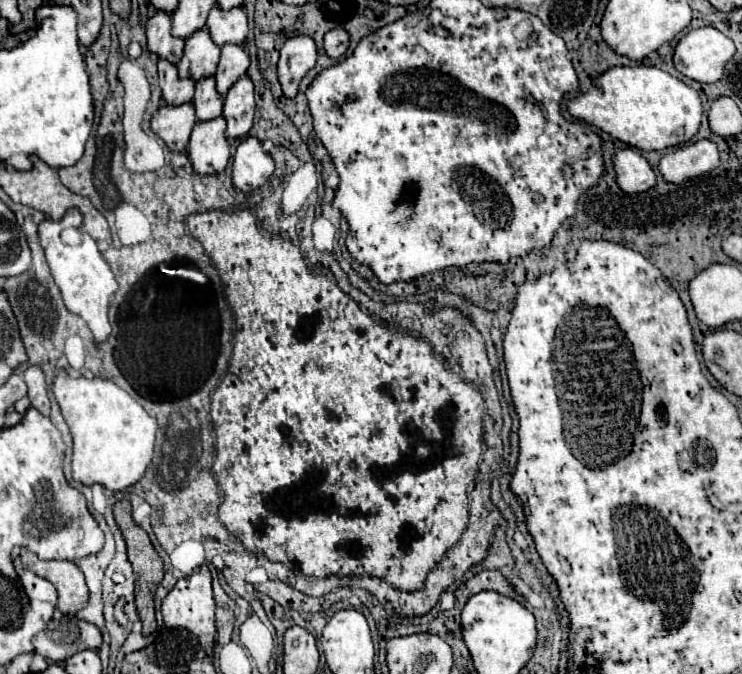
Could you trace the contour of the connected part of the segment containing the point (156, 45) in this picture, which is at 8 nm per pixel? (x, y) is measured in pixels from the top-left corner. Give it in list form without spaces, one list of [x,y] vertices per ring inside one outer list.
[[[157,10],[155,16],[149,18],[147,26],[147,48],[149,52],[167,58],[169,62],[179,62],[183,56],[185,40],[171,36],[171,14]]]

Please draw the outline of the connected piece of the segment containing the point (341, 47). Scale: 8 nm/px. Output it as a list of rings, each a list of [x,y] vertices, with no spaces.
[[[333,28],[325,34],[325,52],[331,58],[341,58],[347,52],[349,36],[343,28]]]

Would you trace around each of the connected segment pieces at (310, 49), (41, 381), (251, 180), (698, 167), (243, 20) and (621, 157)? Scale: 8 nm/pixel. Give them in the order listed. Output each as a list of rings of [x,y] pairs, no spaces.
[[[293,36],[281,48],[279,82],[287,98],[295,98],[305,74],[317,64],[317,46],[309,36]]]
[[[31,366],[25,370],[25,382],[29,386],[29,400],[31,404],[43,412],[43,416],[49,416],[49,394],[47,394],[47,384],[41,368]]]
[[[247,136],[233,158],[233,184],[241,192],[251,192],[263,186],[275,170],[275,162],[255,136]]]
[[[699,140],[673,152],[667,152],[659,160],[657,168],[665,182],[683,184],[685,180],[691,180],[699,174],[713,170],[717,164],[719,164],[717,146],[711,140]]]
[[[215,6],[209,12],[207,28],[217,46],[243,44],[243,40],[247,38],[247,30],[249,30],[245,8],[239,6],[239,8],[231,8],[223,12],[223,8]]]
[[[621,148],[613,156],[615,182],[623,192],[647,192],[655,186],[655,172],[649,162],[633,148]]]

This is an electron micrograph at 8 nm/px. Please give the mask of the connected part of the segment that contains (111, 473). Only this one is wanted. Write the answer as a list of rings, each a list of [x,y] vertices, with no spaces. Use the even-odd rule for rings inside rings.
[[[59,370],[53,394],[73,436],[73,478],[91,486],[103,484],[111,492],[139,482],[153,458],[159,422],[145,412],[125,390],[105,378],[69,378]]]

